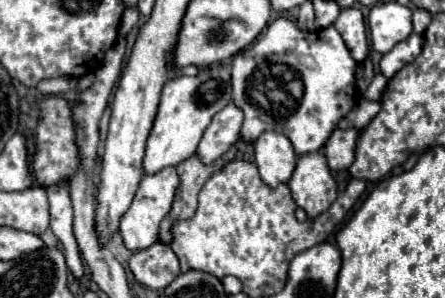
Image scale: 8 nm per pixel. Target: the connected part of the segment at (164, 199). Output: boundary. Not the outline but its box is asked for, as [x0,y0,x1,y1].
[119,167,179,251]

